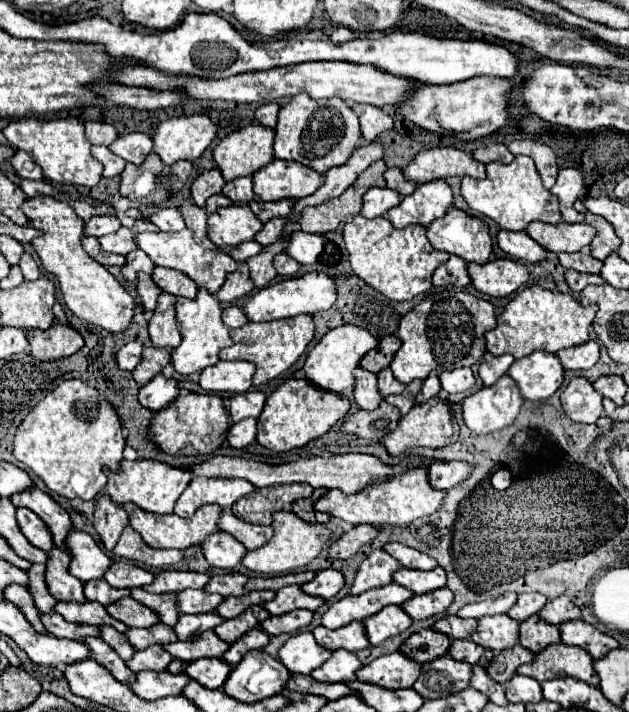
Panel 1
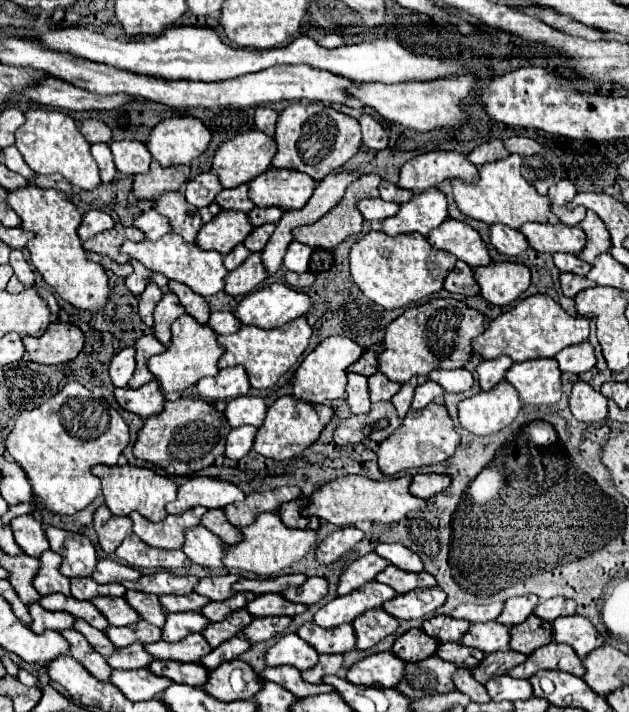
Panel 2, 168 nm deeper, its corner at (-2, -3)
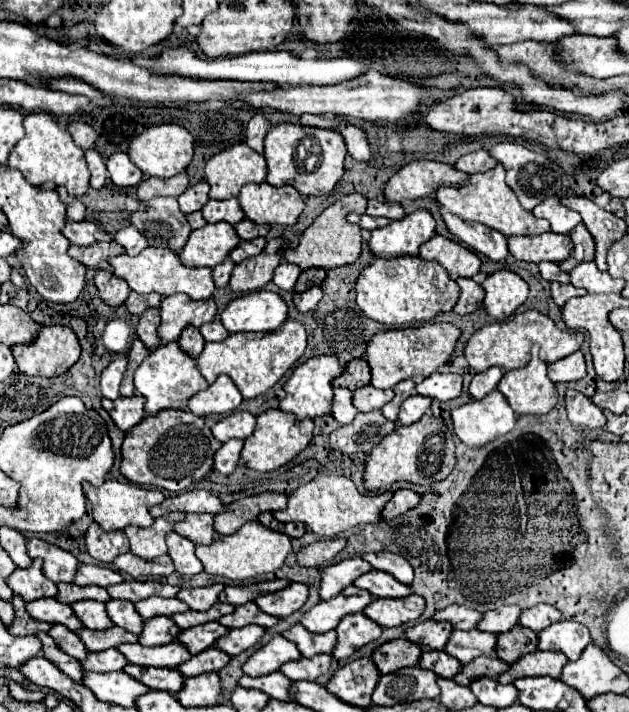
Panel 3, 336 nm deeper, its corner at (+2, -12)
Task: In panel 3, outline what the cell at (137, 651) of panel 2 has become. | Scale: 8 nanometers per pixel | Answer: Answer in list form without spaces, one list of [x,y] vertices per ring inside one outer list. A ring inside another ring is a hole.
[[[108,648],[102,652],[88,652],[88,656],[80,660],[80,664],[84,670],[112,672],[112,670],[122,670],[128,662],[124,660],[124,656],[120,656],[120,652],[116,652],[116,648]]]

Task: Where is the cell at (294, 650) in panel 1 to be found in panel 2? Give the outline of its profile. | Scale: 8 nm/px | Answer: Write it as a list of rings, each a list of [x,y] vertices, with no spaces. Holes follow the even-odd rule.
[[[296,633],[284,635],[274,647],[266,653],[266,665],[278,667],[278,665],[292,665],[300,671],[312,669],[318,663],[318,653],[312,645],[308,645],[304,639],[300,639]]]

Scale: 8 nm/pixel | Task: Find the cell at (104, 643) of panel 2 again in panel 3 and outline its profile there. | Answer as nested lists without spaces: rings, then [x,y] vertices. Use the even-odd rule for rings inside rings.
[[[52,624],[52,628],[48,630],[48,636],[58,644],[58,648],[62,652],[66,652],[68,656],[72,656],[76,660],[82,660],[88,654],[88,650],[80,642],[80,638],[72,630],[68,630],[68,628],[60,626],[60,624]]]

